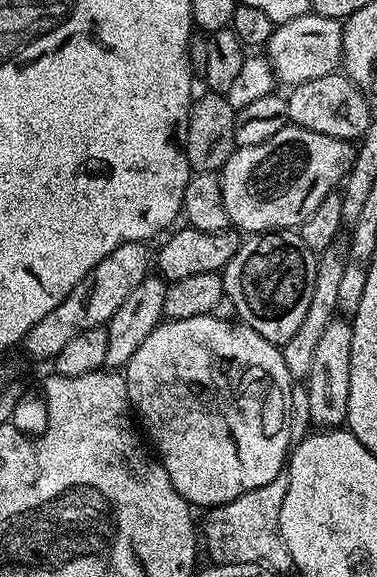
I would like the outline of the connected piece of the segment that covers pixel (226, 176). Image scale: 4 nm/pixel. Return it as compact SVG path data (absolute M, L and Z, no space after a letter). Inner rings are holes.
M291 124L284 126L270 140L262 140L262 144L253 146L237 146L226 164L218 172L222 204L229 223L237 231L245 230L245 235L275 232L281 228L296 228L326 195L333 193L343 183L348 169L352 167L354 146L351 141L322 136L318 132L310 132L301 126Z

